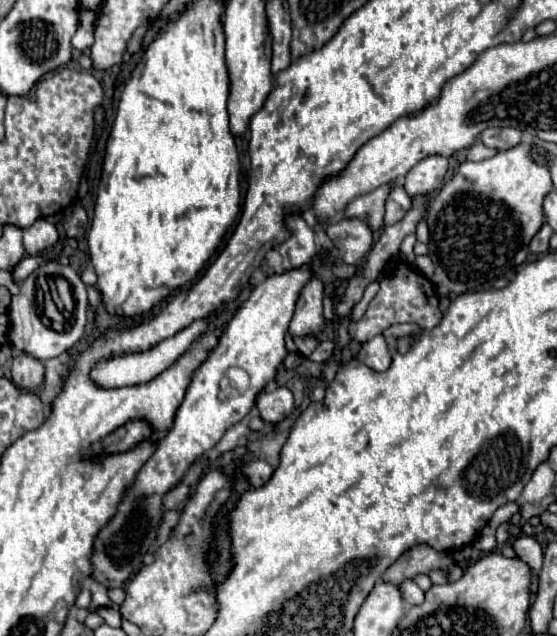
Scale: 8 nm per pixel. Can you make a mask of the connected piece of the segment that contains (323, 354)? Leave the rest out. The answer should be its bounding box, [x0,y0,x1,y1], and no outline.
[309,340,335,362]

